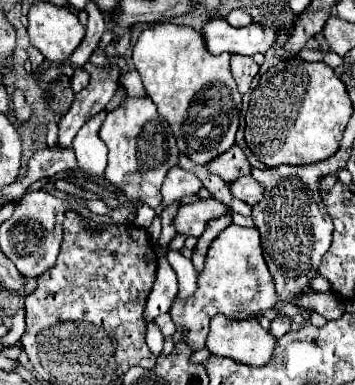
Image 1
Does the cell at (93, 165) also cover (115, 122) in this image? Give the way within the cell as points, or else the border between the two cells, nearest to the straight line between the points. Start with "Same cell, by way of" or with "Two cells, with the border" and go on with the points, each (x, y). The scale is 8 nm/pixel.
Two cells, with the border (103, 177), (108, 160), (108, 150), (105, 143), (102, 143), (99, 130), (105, 121), (106, 112)

